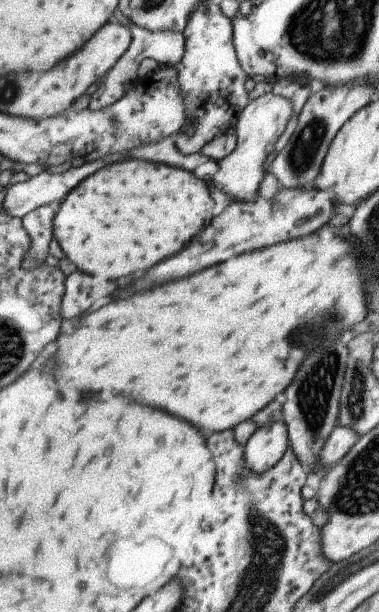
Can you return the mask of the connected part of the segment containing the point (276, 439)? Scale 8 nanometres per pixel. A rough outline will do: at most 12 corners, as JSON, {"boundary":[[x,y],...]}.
{"boundary":[[282,420],[258,427],[244,444],[245,465],[261,473],[289,447]]}

